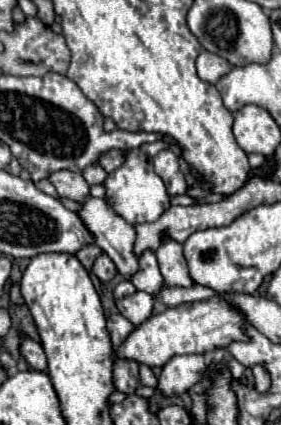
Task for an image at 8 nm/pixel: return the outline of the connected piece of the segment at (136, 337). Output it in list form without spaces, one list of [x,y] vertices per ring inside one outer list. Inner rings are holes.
[[[219,297],[191,305],[169,307],[135,327],[129,337],[115,349],[115,359],[135,359],[139,365],[147,365],[151,369],[163,367],[175,355],[209,353],[217,347],[227,347],[231,341],[247,339],[243,333],[245,325],[247,323],[241,311]]]

